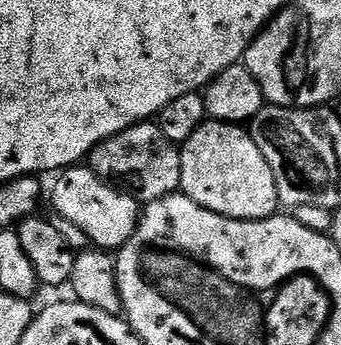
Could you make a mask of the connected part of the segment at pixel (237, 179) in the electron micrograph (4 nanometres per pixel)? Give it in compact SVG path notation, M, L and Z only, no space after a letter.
M203 121L188 140L181 143L182 155L177 155L176 173L181 193L188 195L200 208L216 212L225 218L251 222L273 218L279 213L280 203L276 180L268 160L260 156L260 148L241 125L228 122Z

